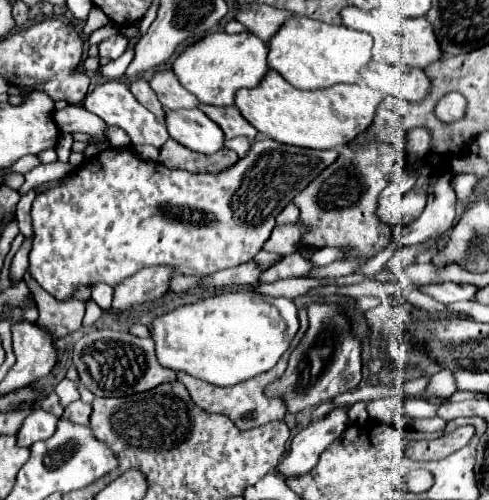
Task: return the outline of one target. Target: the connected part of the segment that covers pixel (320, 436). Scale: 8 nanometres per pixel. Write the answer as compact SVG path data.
M335 410L327 418L309 424L293 438L289 456L277 464L277 470L285 476L309 472L317 464L319 454L347 428L347 424L349 418L345 410Z

